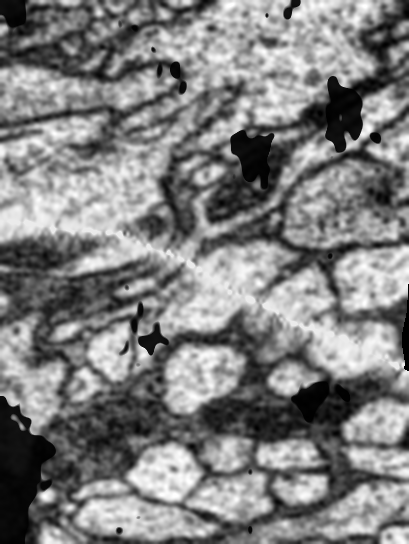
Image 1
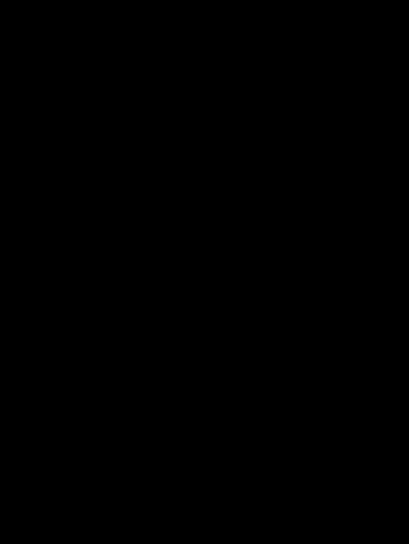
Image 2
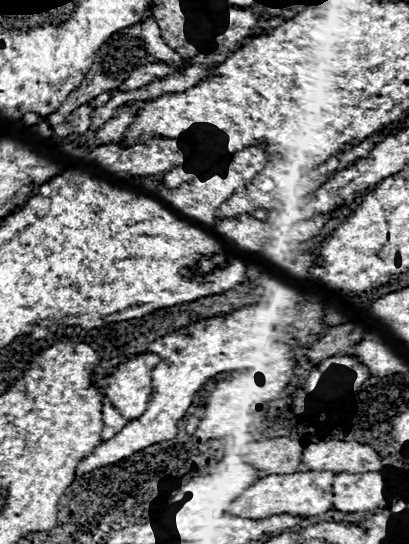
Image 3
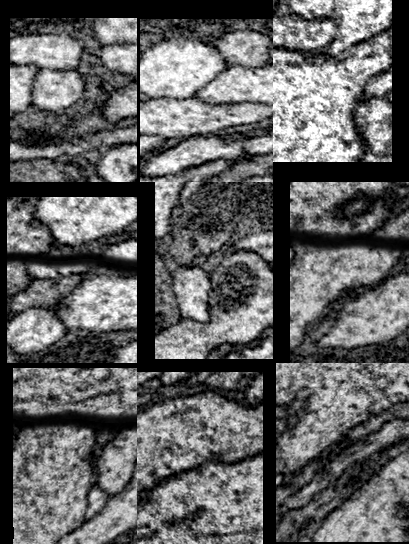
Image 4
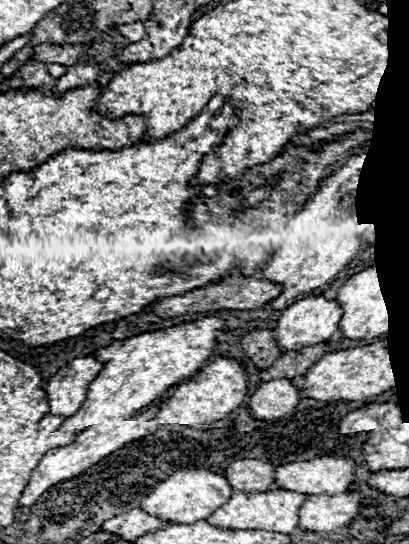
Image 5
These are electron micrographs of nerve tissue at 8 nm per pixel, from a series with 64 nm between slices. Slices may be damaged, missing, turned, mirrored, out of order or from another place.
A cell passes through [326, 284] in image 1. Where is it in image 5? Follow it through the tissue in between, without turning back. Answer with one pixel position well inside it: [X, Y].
[308, 322]

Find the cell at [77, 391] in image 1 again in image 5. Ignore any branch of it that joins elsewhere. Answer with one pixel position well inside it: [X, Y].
[49, 424]

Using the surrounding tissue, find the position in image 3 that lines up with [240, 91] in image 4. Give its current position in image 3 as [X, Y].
[283, 496]

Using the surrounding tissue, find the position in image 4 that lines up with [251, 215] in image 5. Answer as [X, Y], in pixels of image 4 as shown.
[309, 500]

